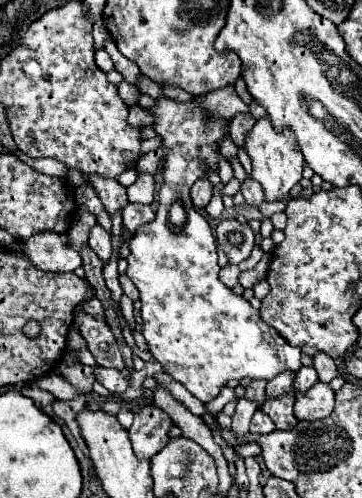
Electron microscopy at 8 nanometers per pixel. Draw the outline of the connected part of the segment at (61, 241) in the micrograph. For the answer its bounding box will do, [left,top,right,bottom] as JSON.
[20,234,82,272]

